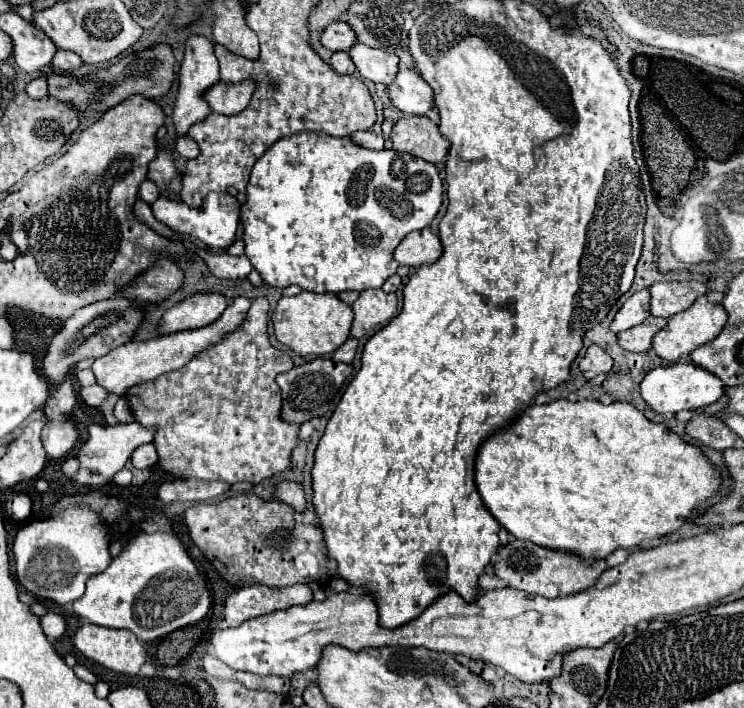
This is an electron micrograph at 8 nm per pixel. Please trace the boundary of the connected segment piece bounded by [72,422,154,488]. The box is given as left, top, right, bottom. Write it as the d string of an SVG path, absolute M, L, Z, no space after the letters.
M138 422L116 424L116 426L93 424L88 428L88 432L88 442L80 448L80 454L78 454L80 472L76 476L72 476L72 480L80 486L92 486L92 488L98 488L98 486L110 482L114 478L114 474L124 468L124 464L130 458L130 454L134 452L134 448L138 448L140 444L148 444L154 438L154 428L144 428Z

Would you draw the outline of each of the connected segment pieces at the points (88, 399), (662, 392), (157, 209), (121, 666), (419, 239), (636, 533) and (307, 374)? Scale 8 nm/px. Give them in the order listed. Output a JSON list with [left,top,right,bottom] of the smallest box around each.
[[78,384,108,406],[640,362,724,414],[152,192,240,250],[74,624,146,676],[394,228,442,268],[476,400,720,560],[276,358,352,424]]

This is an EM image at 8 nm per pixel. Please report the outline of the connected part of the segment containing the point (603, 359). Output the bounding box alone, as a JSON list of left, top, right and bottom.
[580,344,612,380]

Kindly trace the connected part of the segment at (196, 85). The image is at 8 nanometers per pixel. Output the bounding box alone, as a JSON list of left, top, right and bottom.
[174,36,220,136]

